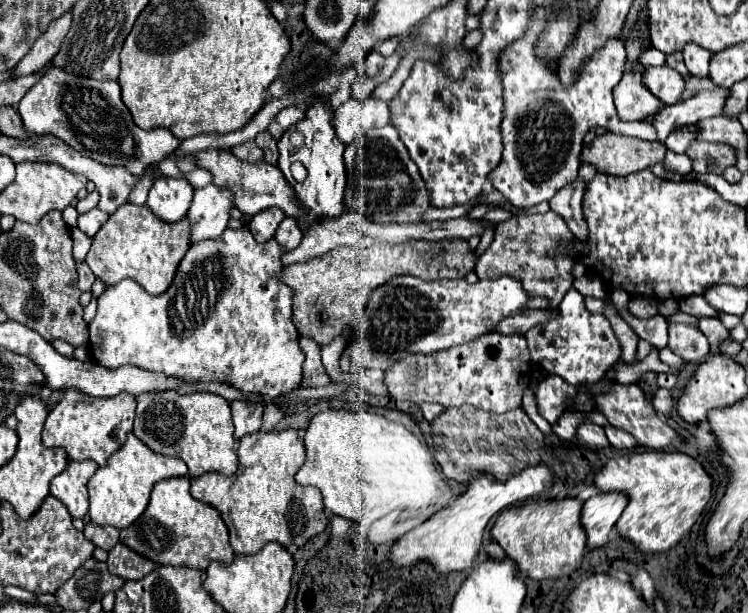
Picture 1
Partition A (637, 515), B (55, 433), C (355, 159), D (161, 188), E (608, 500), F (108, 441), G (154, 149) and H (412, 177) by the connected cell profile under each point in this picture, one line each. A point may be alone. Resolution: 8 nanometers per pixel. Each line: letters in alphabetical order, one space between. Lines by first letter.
A
B F
C H
D
E
G

